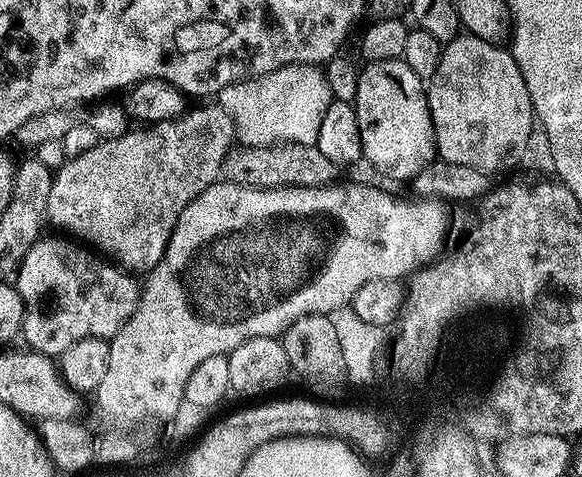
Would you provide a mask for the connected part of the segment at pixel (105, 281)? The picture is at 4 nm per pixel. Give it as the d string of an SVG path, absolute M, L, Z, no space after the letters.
M39 237L38 241L32 244L16 271L16 285L26 309L21 337L26 338L33 351L47 356L61 356L68 348L72 348L72 344L76 344L76 340L113 338L120 327L133 316L134 309L138 306L139 283L134 283L137 281L127 271L103 260L97 253L91 252L85 245L69 237L46 237Z

